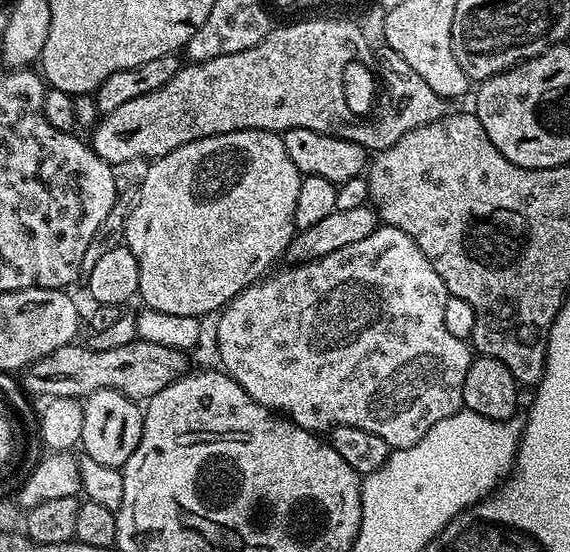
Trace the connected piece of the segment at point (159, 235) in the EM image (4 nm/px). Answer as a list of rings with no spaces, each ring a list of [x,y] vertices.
[[[240,130],[219,136],[209,136],[188,142],[168,154],[159,156],[145,165],[146,173],[142,176],[142,185],[137,185],[136,199],[132,214],[128,214],[125,247],[132,250],[136,262],[140,266],[140,282],[138,283],[138,296],[142,304],[154,311],[163,311],[164,314],[190,315],[197,318],[217,313],[226,307],[232,298],[239,296],[247,286],[255,283],[267,275],[275,267],[281,256],[287,255],[290,243],[294,241],[296,229],[294,215],[296,214],[296,197],[300,191],[302,171],[288,158],[288,150],[284,150],[281,135],[276,132],[264,130]]]

